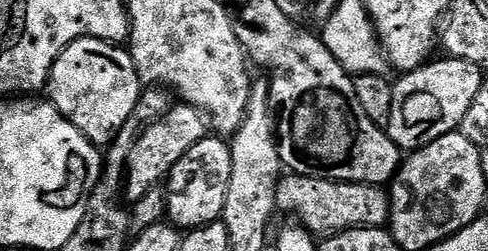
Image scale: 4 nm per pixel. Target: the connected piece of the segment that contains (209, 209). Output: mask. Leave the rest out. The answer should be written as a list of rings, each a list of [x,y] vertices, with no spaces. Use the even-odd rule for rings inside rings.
[[[208,137],[193,145],[193,149],[189,149],[189,153],[177,161],[165,183],[170,222],[183,229],[205,227],[208,223],[216,222],[223,213],[225,193],[229,189],[232,173],[231,149],[222,138]]]

